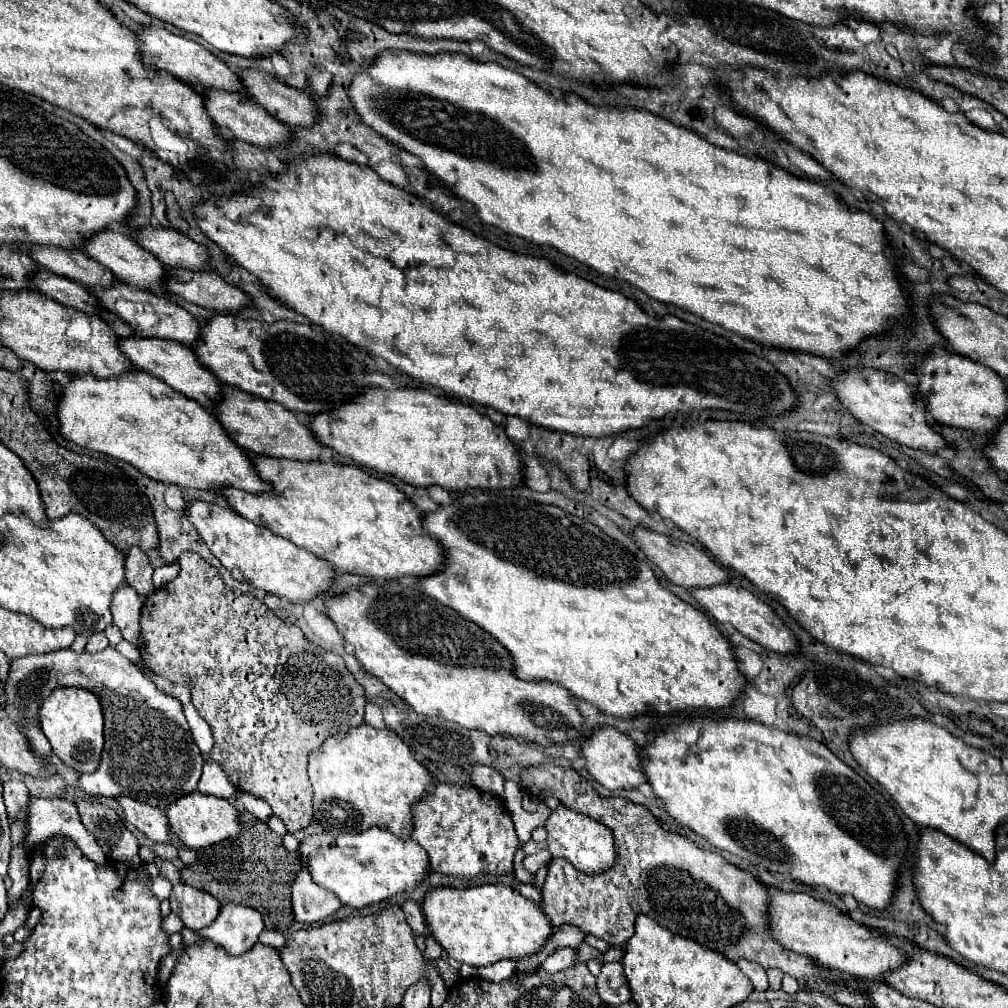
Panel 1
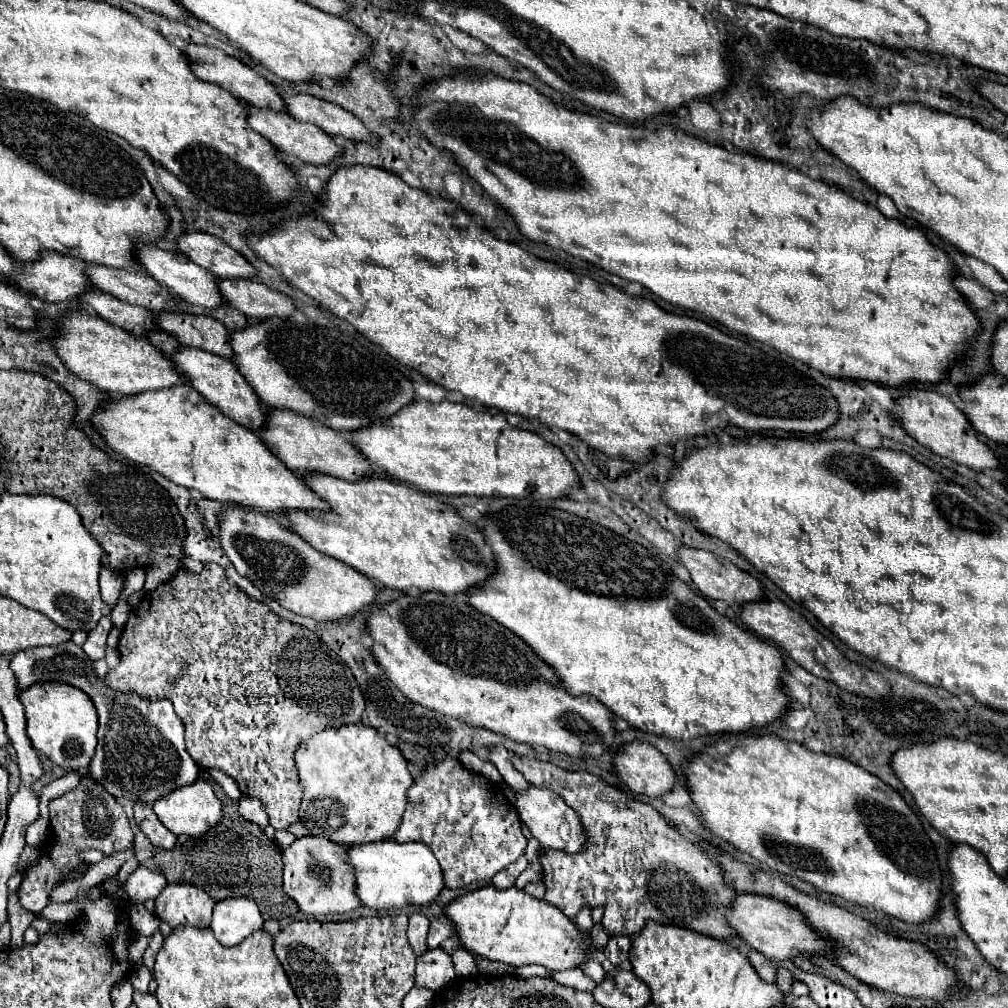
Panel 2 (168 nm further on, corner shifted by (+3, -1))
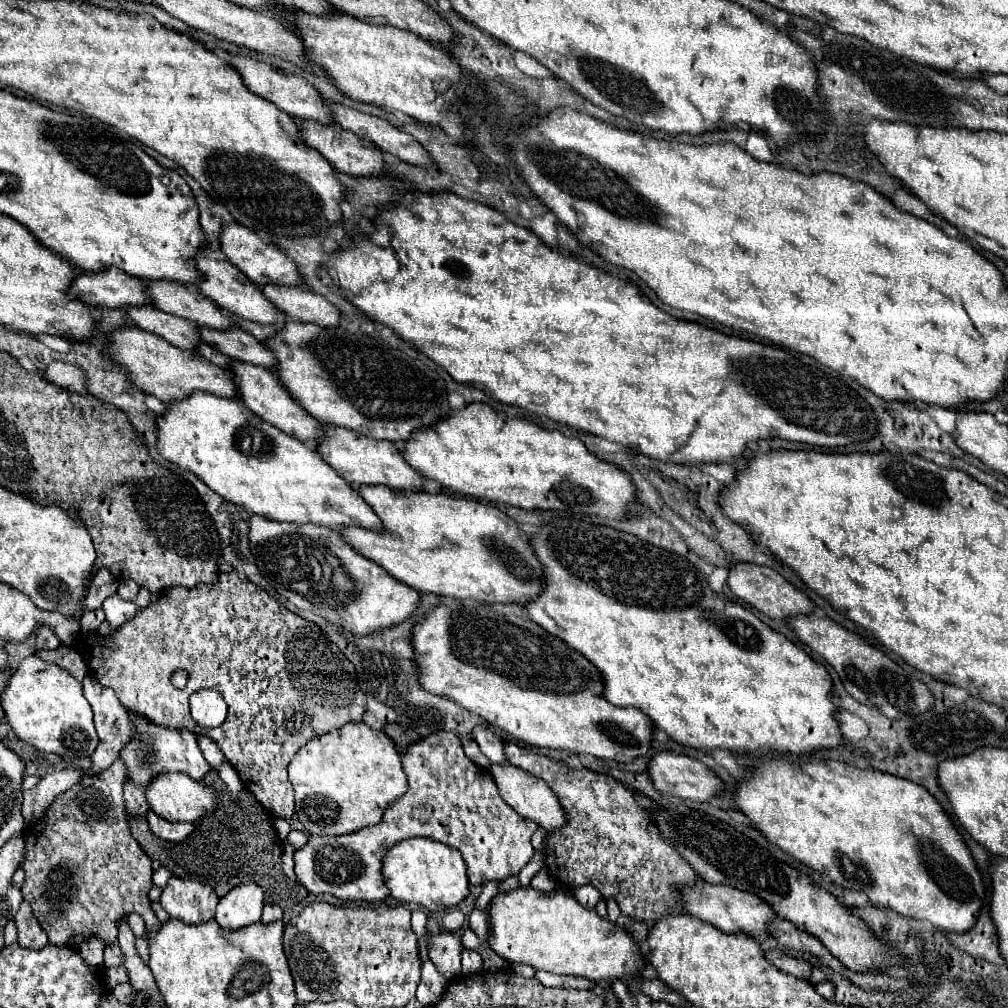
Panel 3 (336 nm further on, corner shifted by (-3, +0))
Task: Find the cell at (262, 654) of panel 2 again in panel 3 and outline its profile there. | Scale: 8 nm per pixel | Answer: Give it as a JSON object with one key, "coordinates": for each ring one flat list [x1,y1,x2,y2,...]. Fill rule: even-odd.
{"coordinates":[[236,571,220,573,218,583,214,585,166,589,160,593,156,605,144,607,132,621,110,635,78,633,74,649,84,657,88,671,94,669,94,679,104,687,114,689,124,709,138,713,160,727,188,729,212,737,226,761,238,771,246,789,264,805,264,809,268,809,268,813,282,819,294,815,294,789,288,781,288,763,294,753,314,735,340,729,350,721,362,721,366,711,366,697,356,683,352,663,322,633,322,629,288,611,262,587,240,579],[180,669,188,673,184,689,176,689,170,681],[200,689,216,689,228,703,228,717,216,729,200,727,190,715,188,697]]}

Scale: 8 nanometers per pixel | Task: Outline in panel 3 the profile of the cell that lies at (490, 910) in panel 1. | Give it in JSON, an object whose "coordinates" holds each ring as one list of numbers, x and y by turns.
{"coordinates":[[518,887,508,893,500,893,492,899,490,907,492,915,492,927,490,927,490,947,506,961,514,963,526,963,534,967,536,971,550,971,558,975,574,975,574,977,586,977,594,983,608,981,608,979,622,979,628,981,628,977,638,977,644,969,646,961,640,955,638,943,632,939,632,935,620,927,618,923,612,923,606,917,600,917,594,909,582,907,572,893,568,891,556,891,556,893,544,893,536,891,532,887]]}

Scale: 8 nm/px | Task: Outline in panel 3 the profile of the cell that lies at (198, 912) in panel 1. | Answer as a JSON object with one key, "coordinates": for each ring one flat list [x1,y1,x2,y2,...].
{"coordinates":[[170,877,160,895,160,905,170,917,184,923,206,923,214,919,218,895,210,885,202,885,192,879]]}

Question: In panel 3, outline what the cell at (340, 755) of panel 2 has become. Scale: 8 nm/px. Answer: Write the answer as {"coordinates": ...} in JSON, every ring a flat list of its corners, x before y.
{"coordinates":[[346,723,336,731,310,739,288,765,288,775,296,793,296,817,310,835,344,835,378,823,378,807,408,791,396,745,384,731,374,731,364,723]]}

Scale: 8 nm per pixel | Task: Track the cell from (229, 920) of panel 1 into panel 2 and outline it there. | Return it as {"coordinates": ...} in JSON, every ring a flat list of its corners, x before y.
{"coordinates":[[226,898,222,910,214,910,212,932,222,946,236,946,252,932,262,928,262,916,250,898]]}

